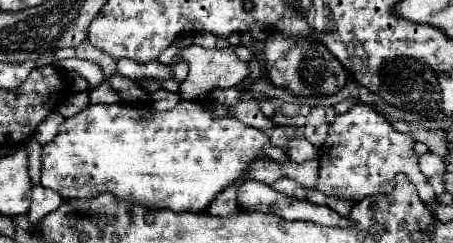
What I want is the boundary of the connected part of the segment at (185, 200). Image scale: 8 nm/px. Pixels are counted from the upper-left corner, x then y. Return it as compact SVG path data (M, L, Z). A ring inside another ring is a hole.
M179 100L175 108L153 112L149 104L89 104L79 114L67 118L57 136L43 146L41 184L67 198L95 198L103 192L115 194L119 200L143 206L169 208L175 214L203 214L207 206L235 182L243 182L255 160L267 160L263 146L269 136L259 128L247 126L231 114L213 116L207 102Z

